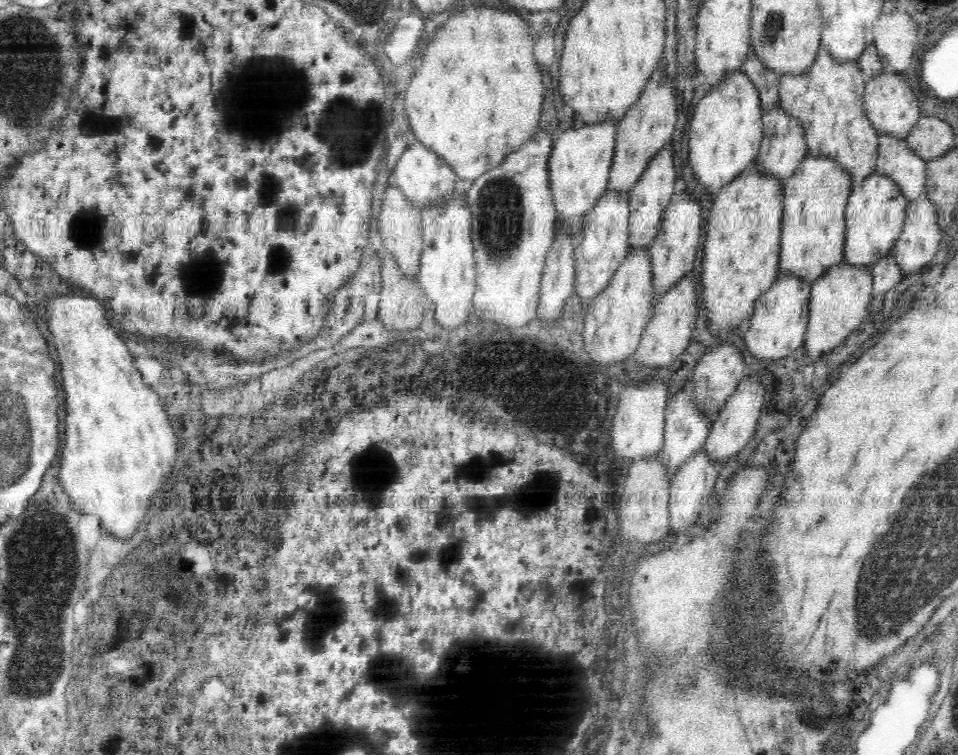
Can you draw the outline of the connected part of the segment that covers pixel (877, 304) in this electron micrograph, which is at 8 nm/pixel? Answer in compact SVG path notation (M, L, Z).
M893 253L880 258L878 262L870 265L873 276L873 295L871 298L871 317L882 310L884 295L893 290L903 280L903 273L897 265Z

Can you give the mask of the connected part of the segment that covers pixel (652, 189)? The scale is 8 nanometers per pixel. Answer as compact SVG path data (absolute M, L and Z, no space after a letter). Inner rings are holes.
M672 145L664 146L664 149L652 158L652 162L638 178L638 182L632 186L632 190L629 190L628 234L631 248L646 248L655 242L656 234L660 228L660 218L674 194L674 182L678 170L677 156L672 154Z

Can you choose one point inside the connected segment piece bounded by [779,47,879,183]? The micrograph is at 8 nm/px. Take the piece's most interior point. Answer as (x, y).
(828, 99)

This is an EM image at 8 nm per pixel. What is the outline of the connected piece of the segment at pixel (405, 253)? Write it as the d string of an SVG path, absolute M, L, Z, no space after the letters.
M395 185L386 186L380 211L380 236L388 255L392 255L402 274L416 276L423 253L421 209L414 206Z

